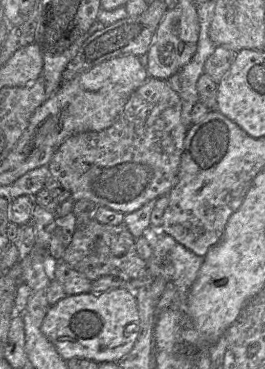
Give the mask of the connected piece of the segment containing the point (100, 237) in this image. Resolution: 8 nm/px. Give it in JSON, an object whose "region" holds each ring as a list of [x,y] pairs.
{"region":[[[92,219],[86,228],[76,230],[61,260],[83,274],[90,281],[97,280],[103,276],[118,277],[124,282],[150,277],[147,261],[138,255],[136,239],[124,223],[111,226],[101,224]]]}

